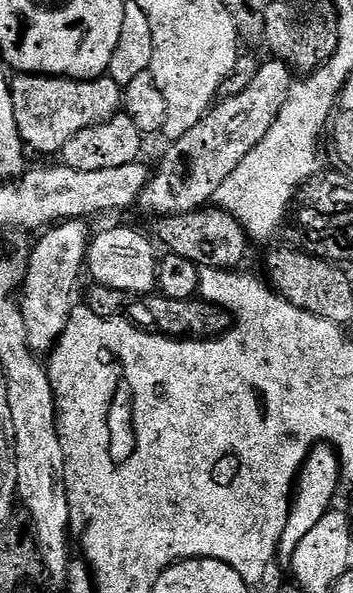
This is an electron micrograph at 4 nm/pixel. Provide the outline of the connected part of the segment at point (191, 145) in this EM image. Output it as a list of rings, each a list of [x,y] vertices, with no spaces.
[[[269,58],[269,61],[260,63],[254,81],[243,93],[237,94],[235,98],[222,99],[209,110],[195,126],[186,134],[180,136],[177,141],[168,145],[169,150],[164,154],[158,168],[154,169],[149,183],[140,195],[137,206],[145,213],[155,214],[157,218],[166,216],[178,216],[180,213],[189,213],[198,211],[206,207],[215,193],[218,192],[219,186],[243,162],[243,158],[255,150],[263,138],[274,125],[275,118],[278,117],[280,110],[289,100],[290,90],[293,85],[292,69],[276,58]]]

